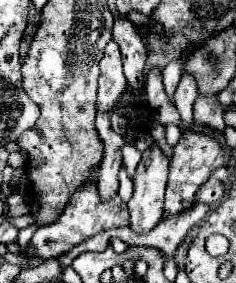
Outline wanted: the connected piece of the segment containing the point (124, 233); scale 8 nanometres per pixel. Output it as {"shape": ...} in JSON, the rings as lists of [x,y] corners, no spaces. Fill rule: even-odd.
{"shape":[[[194,204],[191,209],[182,211],[181,213],[171,218],[163,219],[154,229],[152,229],[147,234],[134,233],[128,226],[107,230],[105,233],[97,233],[95,237],[91,237],[91,239],[87,239],[87,241],[83,241],[83,243],[79,243],[75,249],[71,249],[71,251],[63,253],[63,255],[61,255],[57,261],[59,261],[59,265],[63,265],[63,267],[69,267],[69,265],[71,265],[71,261],[73,261],[73,259],[75,259],[79,253],[83,253],[83,251],[105,251],[105,249],[107,249],[107,243],[109,243],[109,239],[112,237],[119,238],[128,246],[139,245],[157,247],[158,249],[162,250],[168,258],[174,258],[178,246],[185,239],[188,231],[193,226],[197,225],[199,222],[205,219],[209,209],[210,207],[207,204]]]}

